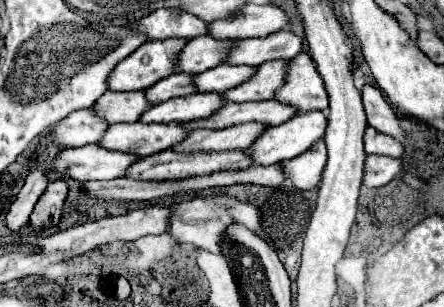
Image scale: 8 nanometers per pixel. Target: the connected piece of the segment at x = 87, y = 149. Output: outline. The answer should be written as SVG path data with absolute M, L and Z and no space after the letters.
M88 144L82 148L62 150L54 158L52 170L62 174L64 178L72 178L78 182L112 180L112 178L124 176L126 168L136 160L140 158L124 152L112 152L112 150L100 148L98 144Z

